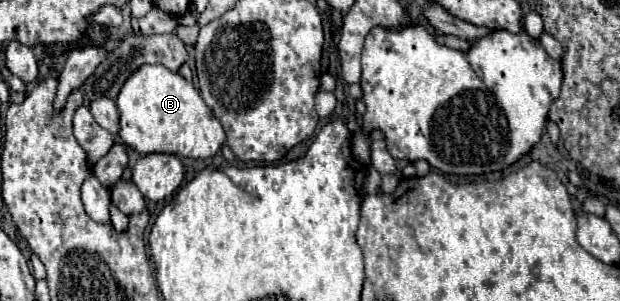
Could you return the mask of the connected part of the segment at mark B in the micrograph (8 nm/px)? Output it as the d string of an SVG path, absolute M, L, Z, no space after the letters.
M162 64L140 66L120 88L116 104L120 110L120 140L140 154L166 152L182 158L210 158L226 140L220 122L200 92Z

